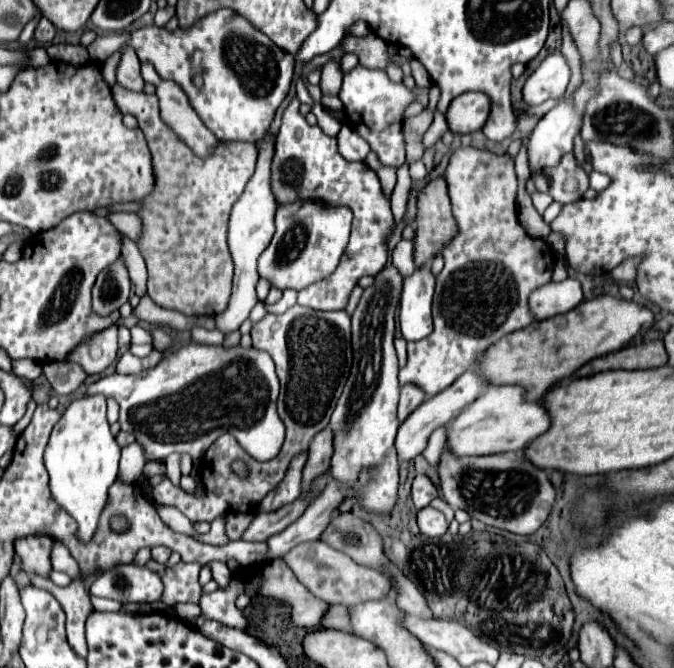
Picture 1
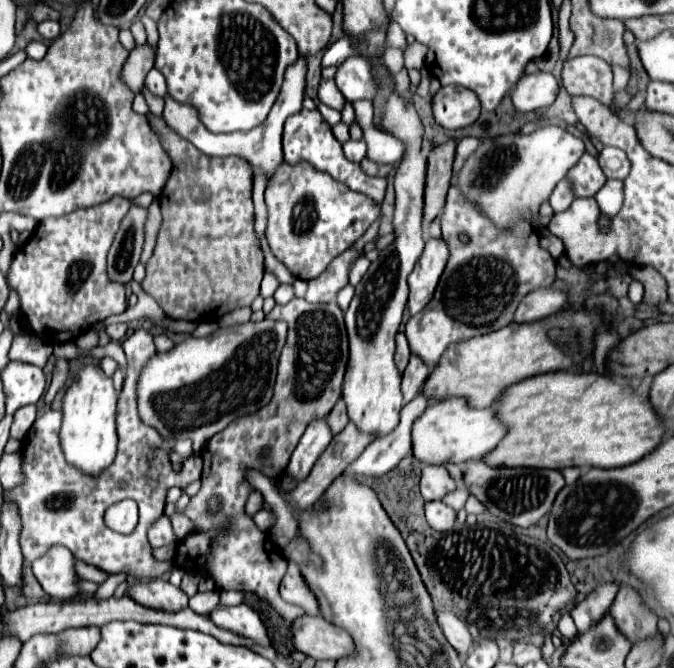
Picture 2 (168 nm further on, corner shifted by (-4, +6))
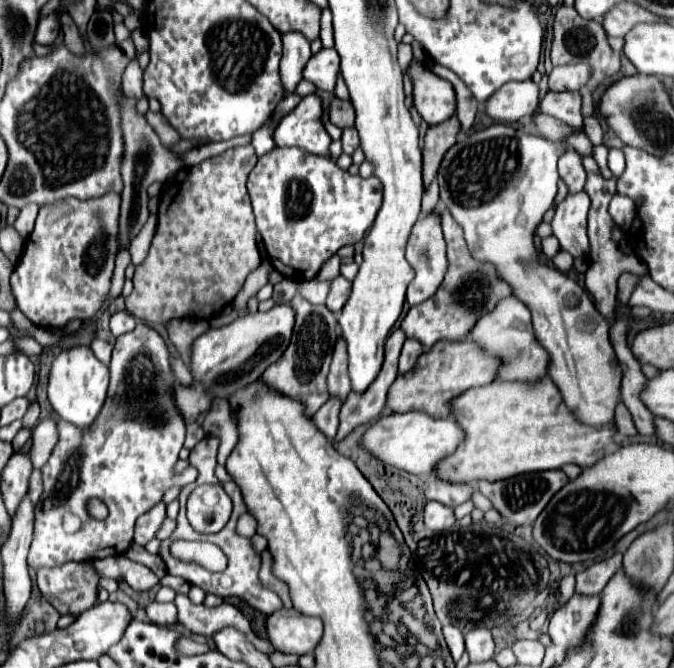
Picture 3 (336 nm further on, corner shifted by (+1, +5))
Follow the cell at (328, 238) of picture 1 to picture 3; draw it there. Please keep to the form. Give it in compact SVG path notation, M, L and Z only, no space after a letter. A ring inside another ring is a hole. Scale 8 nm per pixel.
M273 148L259 158L257 166L249 174L247 190L251 196L257 230L263 236L263 244L271 258L271 264L277 272L291 280L313 280L327 258L331 258L341 246L357 244L363 240L365 232L371 228L379 206L381 206L381 182L379 178L361 178L351 176L347 170L341 170L329 158L315 158L303 154L299 148Z

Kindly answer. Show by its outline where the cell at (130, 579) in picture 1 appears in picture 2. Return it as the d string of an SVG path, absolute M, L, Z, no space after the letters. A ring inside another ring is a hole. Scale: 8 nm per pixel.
M156 579L150 583L134 583L128 587L128 595L148 609L164 609L174 613L176 609L188 607L188 597L182 589Z

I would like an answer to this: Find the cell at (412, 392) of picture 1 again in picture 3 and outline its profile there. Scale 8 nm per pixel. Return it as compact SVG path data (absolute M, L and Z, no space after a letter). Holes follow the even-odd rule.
M411 338L405 340L401 358L399 358L399 374L403 376L403 374L411 372L417 366L417 360L421 354L423 354L423 346L419 346L419 342L411 342Z

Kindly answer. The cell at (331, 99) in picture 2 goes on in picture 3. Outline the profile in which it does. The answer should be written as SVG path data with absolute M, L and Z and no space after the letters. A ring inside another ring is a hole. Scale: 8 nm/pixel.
M333 96L331 104L329 104L329 120L339 128L353 126L355 110L353 110L351 102L345 102L345 100L339 100L337 96Z

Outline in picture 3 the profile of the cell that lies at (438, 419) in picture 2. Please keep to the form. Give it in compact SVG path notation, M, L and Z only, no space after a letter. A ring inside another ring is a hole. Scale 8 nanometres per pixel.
M421 410L383 416L379 422L371 424L363 436L363 448L367 448L373 456L417 476L435 472L439 462L451 456L461 442L465 442L465 430L455 418L433 418Z

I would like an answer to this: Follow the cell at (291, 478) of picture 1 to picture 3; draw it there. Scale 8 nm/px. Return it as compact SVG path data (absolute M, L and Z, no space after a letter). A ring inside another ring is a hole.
M329 398L327 404L323 404L313 416L313 424L327 436L327 438L335 438L337 434L337 426L339 426L339 402L335 402L335 398Z

